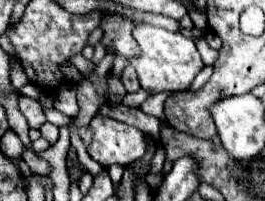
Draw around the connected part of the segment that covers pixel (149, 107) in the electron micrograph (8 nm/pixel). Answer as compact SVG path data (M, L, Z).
M158 93L150 95L140 106L140 109L147 113L158 118L163 117L164 103L165 99L172 93Z

